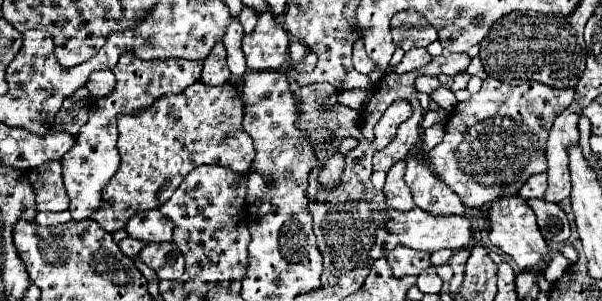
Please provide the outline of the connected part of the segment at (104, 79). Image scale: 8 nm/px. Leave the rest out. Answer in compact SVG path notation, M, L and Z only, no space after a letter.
M97 70L89 76L85 88L89 90L91 100L105 98L115 90L115 74L111 70Z

